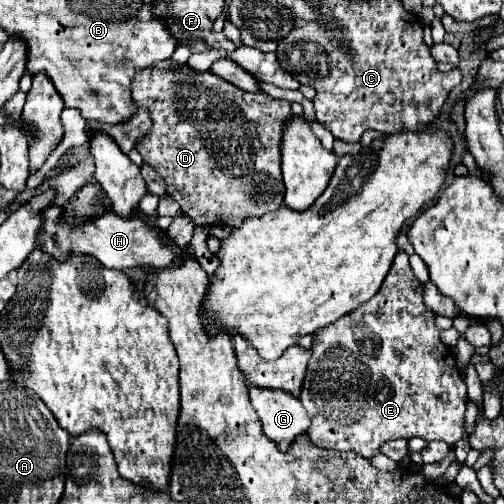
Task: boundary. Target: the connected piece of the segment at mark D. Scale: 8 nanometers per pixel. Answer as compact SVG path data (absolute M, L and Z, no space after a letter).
M165 60L153 68L145 68L141 72L137 72L137 78L133 82L133 102L137 106L145 106L151 112L151 120L153 120L153 128L151 132L137 142L137 152L143 156L143 162L149 164L151 168L157 170L157 174L165 180L165 188L167 194L179 202L181 210L185 216L189 216L193 220L195 226L213 226L215 222L219 224L227 224L229 228L239 228L241 222L249 216L263 216L267 212L277 210L283 204L283 194L285 194L285 186L283 186L283 178L281 178L281 132L283 132L283 124L289 122L291 118L295 118L295 114L291 112L291 102L289 100L277 100L271 98L265 92L243 92L239 88L235 88L233 84L221 80L219 76L211 74L211 72L195 72L191 70L187 64L185 66L177 66L171 60Z

